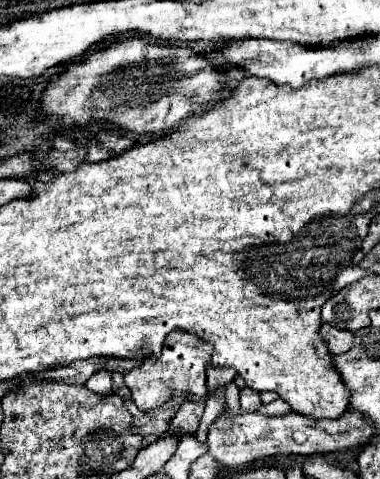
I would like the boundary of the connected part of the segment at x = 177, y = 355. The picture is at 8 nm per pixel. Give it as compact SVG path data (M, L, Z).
M171 332L165 344L165 352L161 356L147 358L141 366L133 368L125 374L125 384L131 390L131 398L137 404L141 412L149 412L153 408L159 408L173 392L183 392L187 400L201 400L207 396L207 364L211 360L211 344L203 342L201 338L195 338L187 332Z

